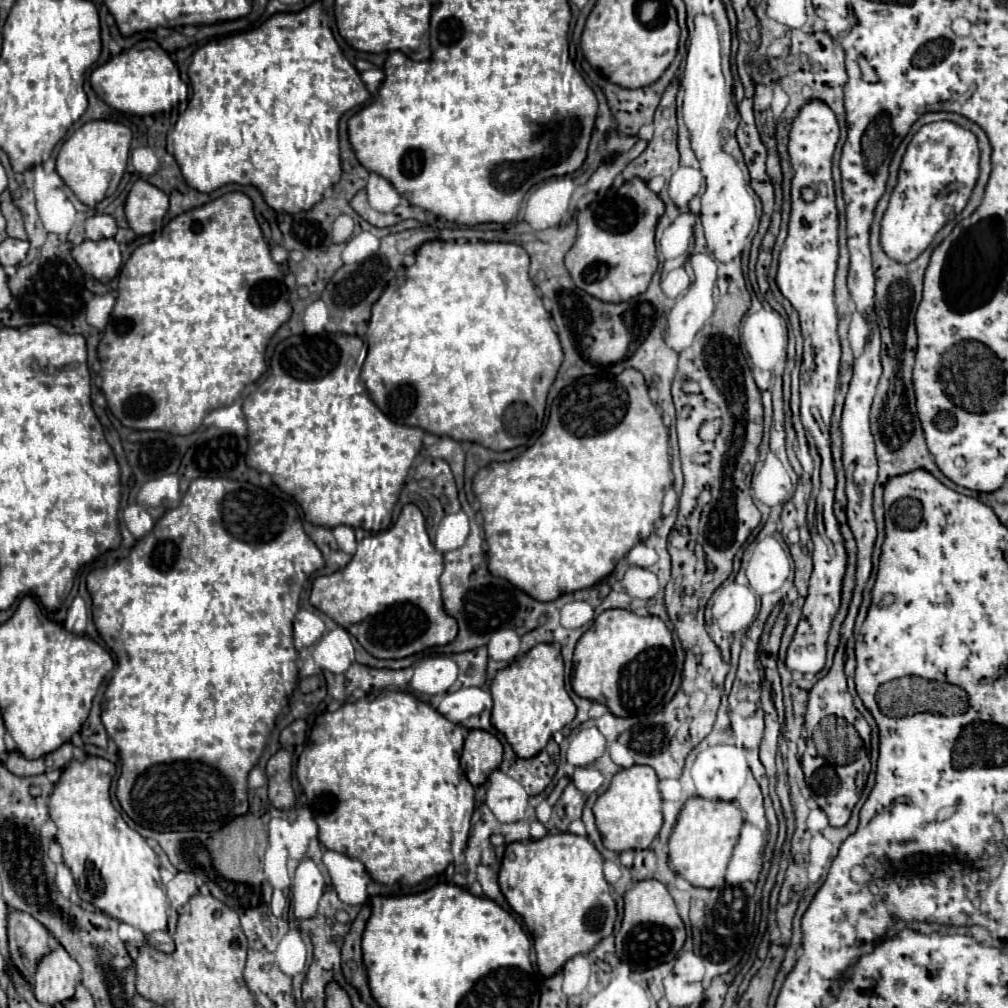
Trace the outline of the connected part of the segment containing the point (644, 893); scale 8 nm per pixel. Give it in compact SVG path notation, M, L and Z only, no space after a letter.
M656 878L634 882L624 894L624 920L622 928L616 934L618 958L622 962L626 960L632 970L644 972L652 966L674 960L680 948L684 946L684 940L686 940L686 928L668 888Z

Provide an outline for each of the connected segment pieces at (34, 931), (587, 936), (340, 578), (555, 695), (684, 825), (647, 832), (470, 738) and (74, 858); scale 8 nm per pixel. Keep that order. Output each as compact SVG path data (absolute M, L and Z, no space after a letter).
M10 910L8 916L10 960L20 974L30 980L36 974L40 960L54 950L54 938L44 924L26 912Z
M570 832L506 846L498 882L508 904L524 918L534 938L538 968L544 976L560 972L566 960L590 952L602 938L612 934L618 912L602 866L604 858L590 838Z
M406 504L396 524L384 532L366 536L358 544L358 552L338 572L314 580L310 604L328 614L336 624L346 628L364 650L376 658L406 658L432 646L450 644L458 636L458 622L444 610L440 576L444 570L444 556L434 548L426 532L424 516L414 504Z
M540 642L530 652L514 660L508 668L498 670L490 684L494 698L492 724L504 732L514 752L522 758L536 756L548 744L556 730L562 730L576 716L576 706L564 686L564 660L552 644Z
M700 796L690 798L680 816L678 824L668 840L668 854L672 858L674 870L682 874L692 886L700 888L720 888L726 880L726 866L730 862L738 832L742 828L742 812L734 802L706 800Z
M632 766L620 770L610 788L598 796L594 804L596 826L602 834L602 842L608 850L642 850L652 844L662 826L662 794L658 790L658 776L650 766Z
M470 730L464 740L464 752L460 758L462 770L474 786L486 782L486 776L502 762L504 748L500 740L486 730Z
M88 756L86 760L72 760L64 770L54 786L54 792L50 794L48 808L50 808L50 818L58 826L56 832L56 842L62 846L64 852L64 862L74 874L74 880L78 884L78 894L82 900L94 904L98 910L128 922L136 928L140 928L144 934L156 932L156 930L166 930L166 908L168 908L168 898L164 892L164 884L160 880L158 872L158 856L156 852L148 846L148 842L132 830L120 812L112 806L110 800L110 784L112 776L116 774L116 766L100 756Z

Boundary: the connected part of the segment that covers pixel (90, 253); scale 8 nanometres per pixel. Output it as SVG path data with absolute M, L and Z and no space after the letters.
M114 238L98 242L84 240L80 246L72 248L72 256L86 274L94 276L100 282L110 282L122 264L120 248Z

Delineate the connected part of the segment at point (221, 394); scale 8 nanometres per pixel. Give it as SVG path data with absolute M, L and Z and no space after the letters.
M230 192L224 194L200 208L188 210L176 218L172 218L164 228L162 234L142 246L138 246L128 262L120 270L120 280L118 280L118 298L114 312L108 320L106 334L102 336L98 344L98 358L102 364L102 392L106 396L110 412L128 428L134 430L166 430L172 434L192 434L202 420L206 418L208 412L232 404L240 398L244 386L256 382L266 370L264 362L264 352L274 336L274 332L290 318L292 306L288 302L288 288L284 284L284 274L280 270L280 264L276 264L270 256L270 246L266 244L262 230L256 222L254 216L254 204L244 192Z

